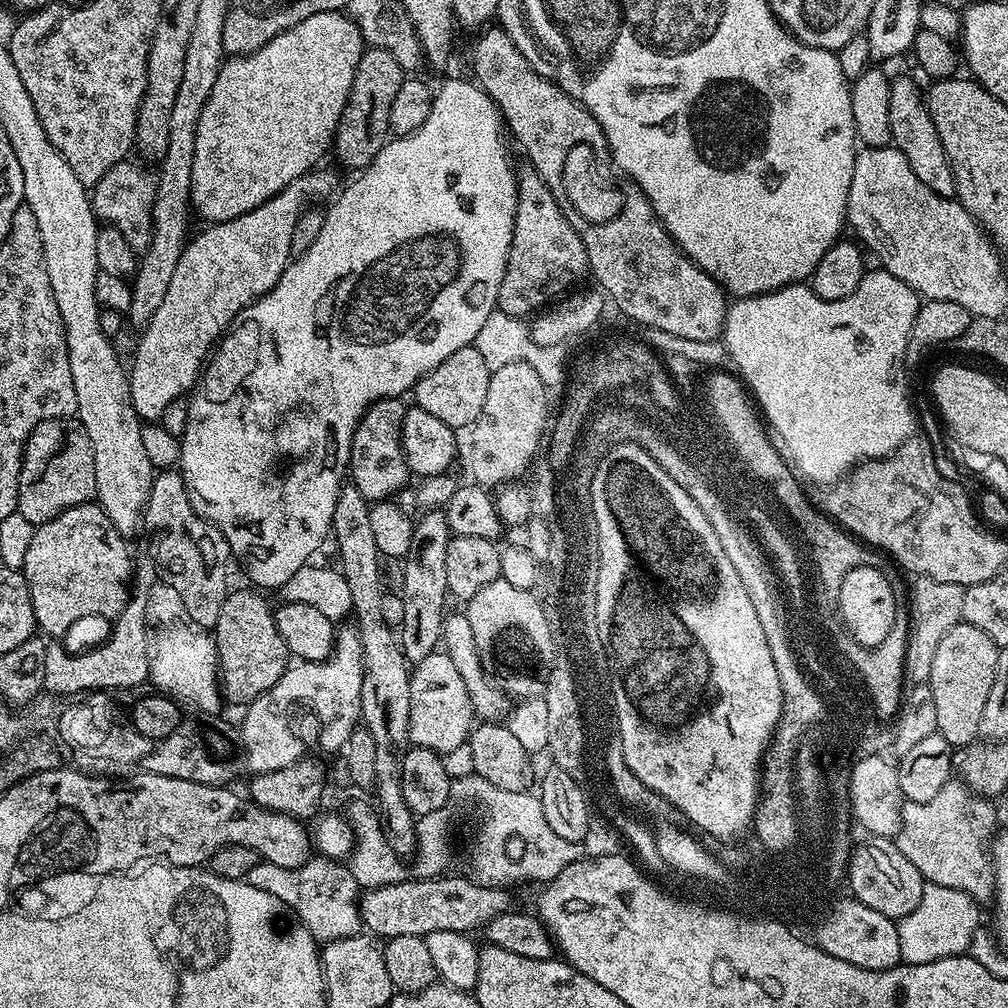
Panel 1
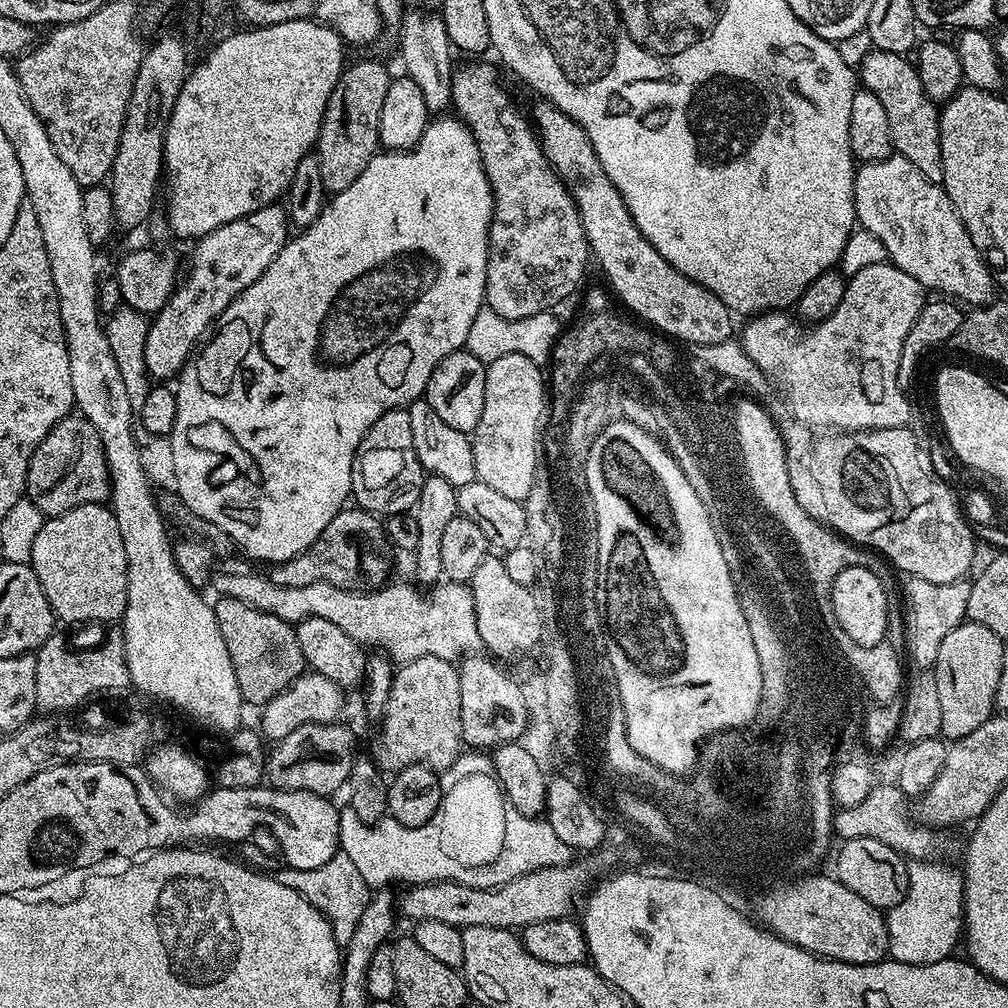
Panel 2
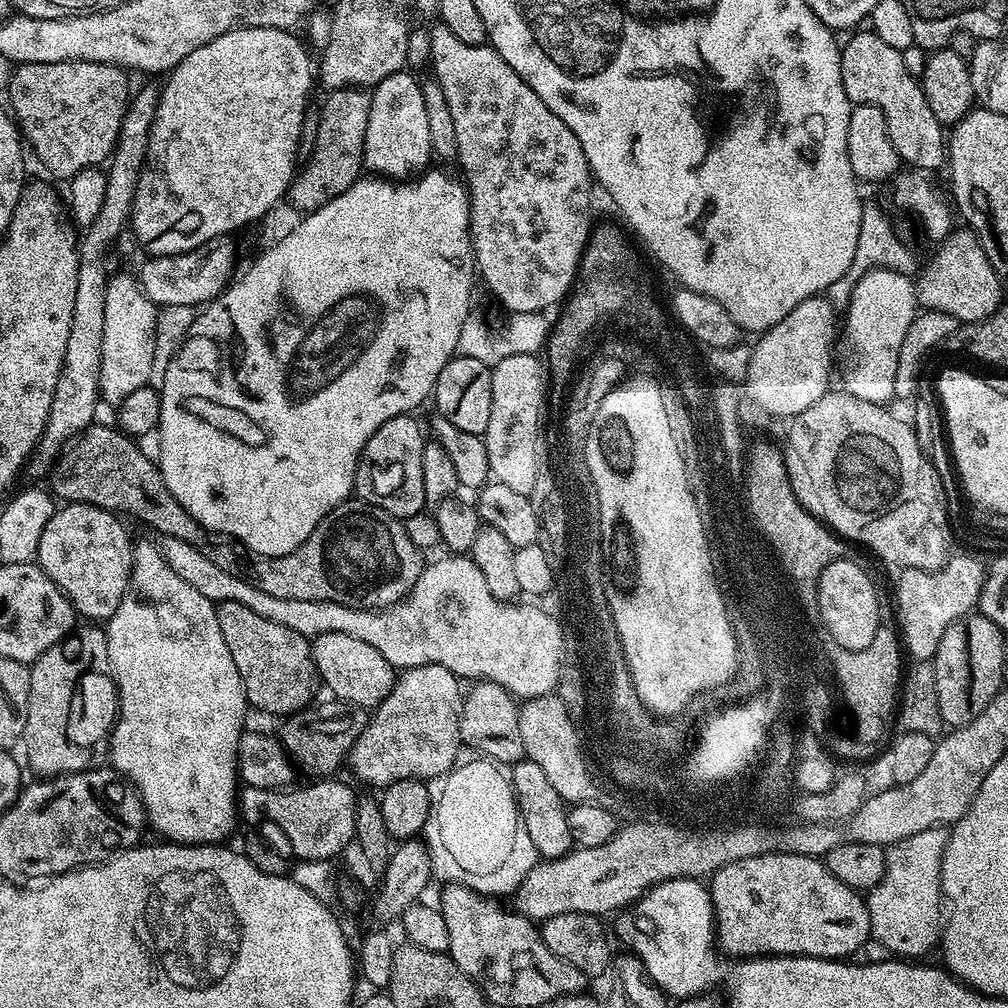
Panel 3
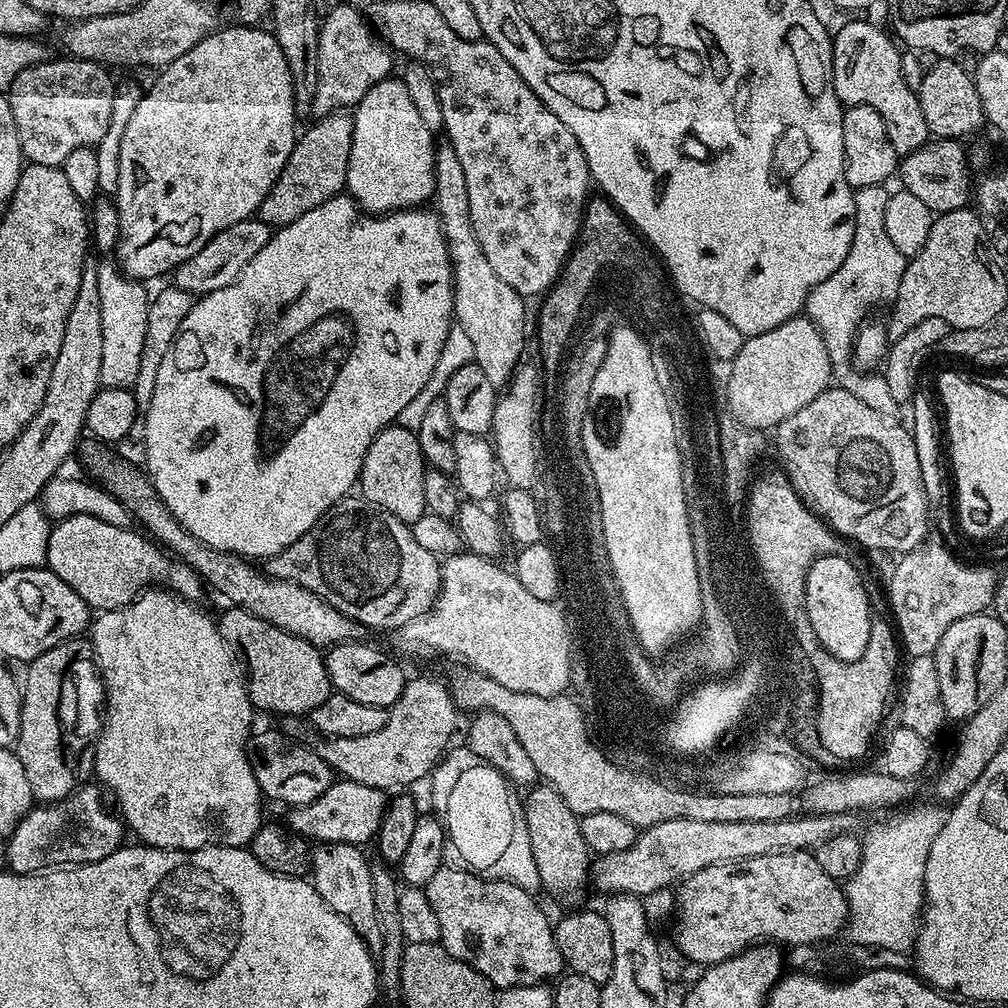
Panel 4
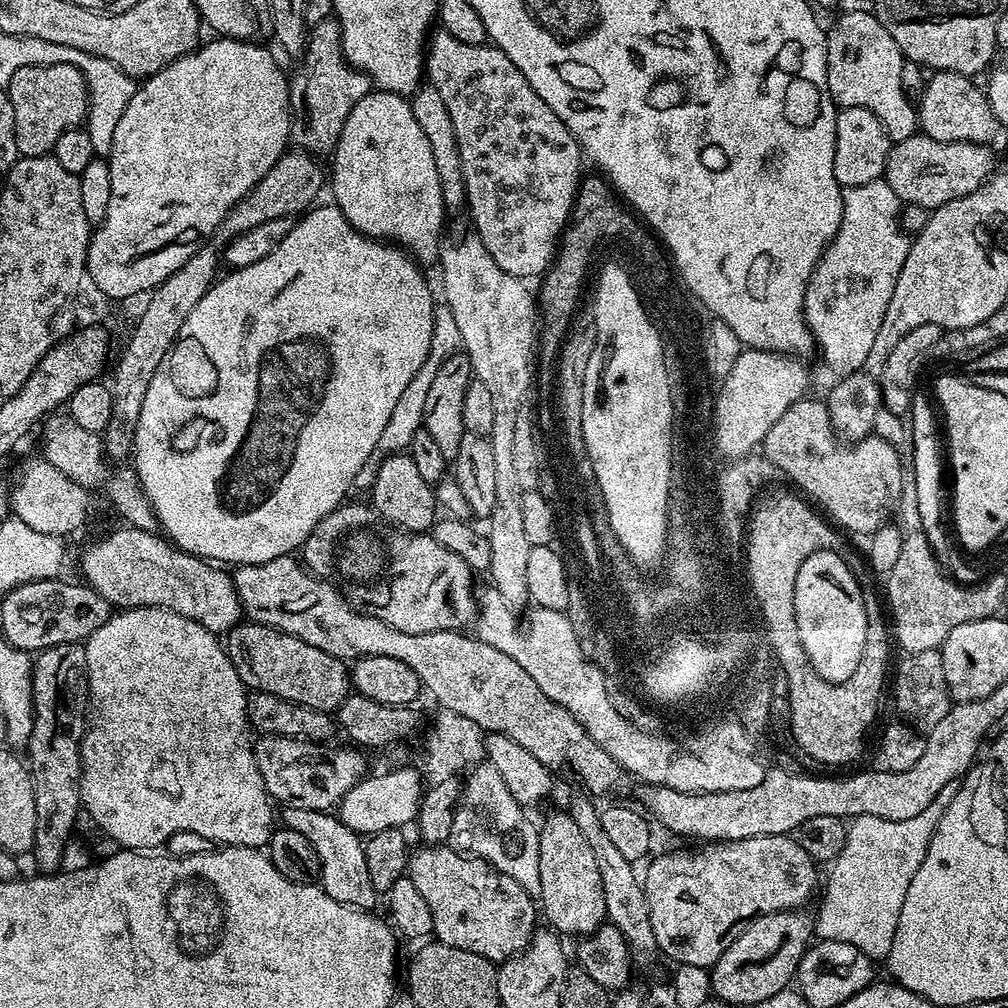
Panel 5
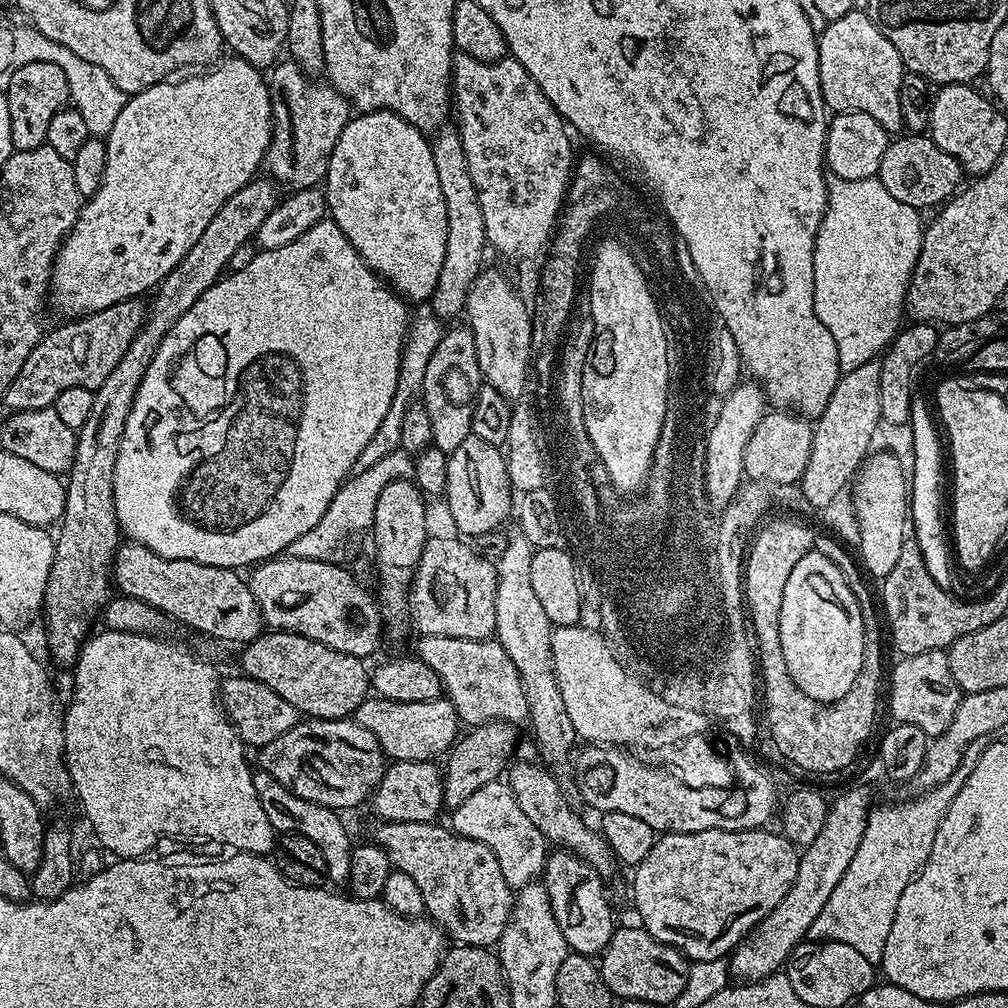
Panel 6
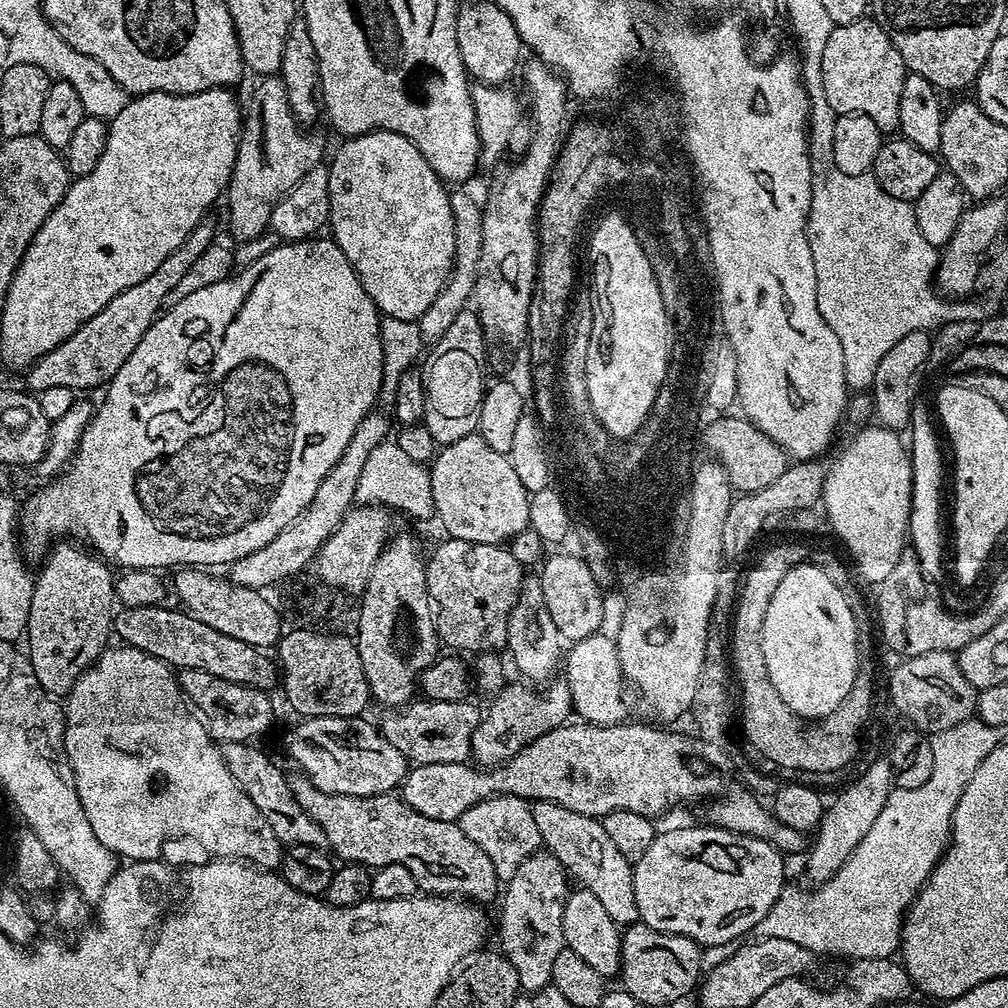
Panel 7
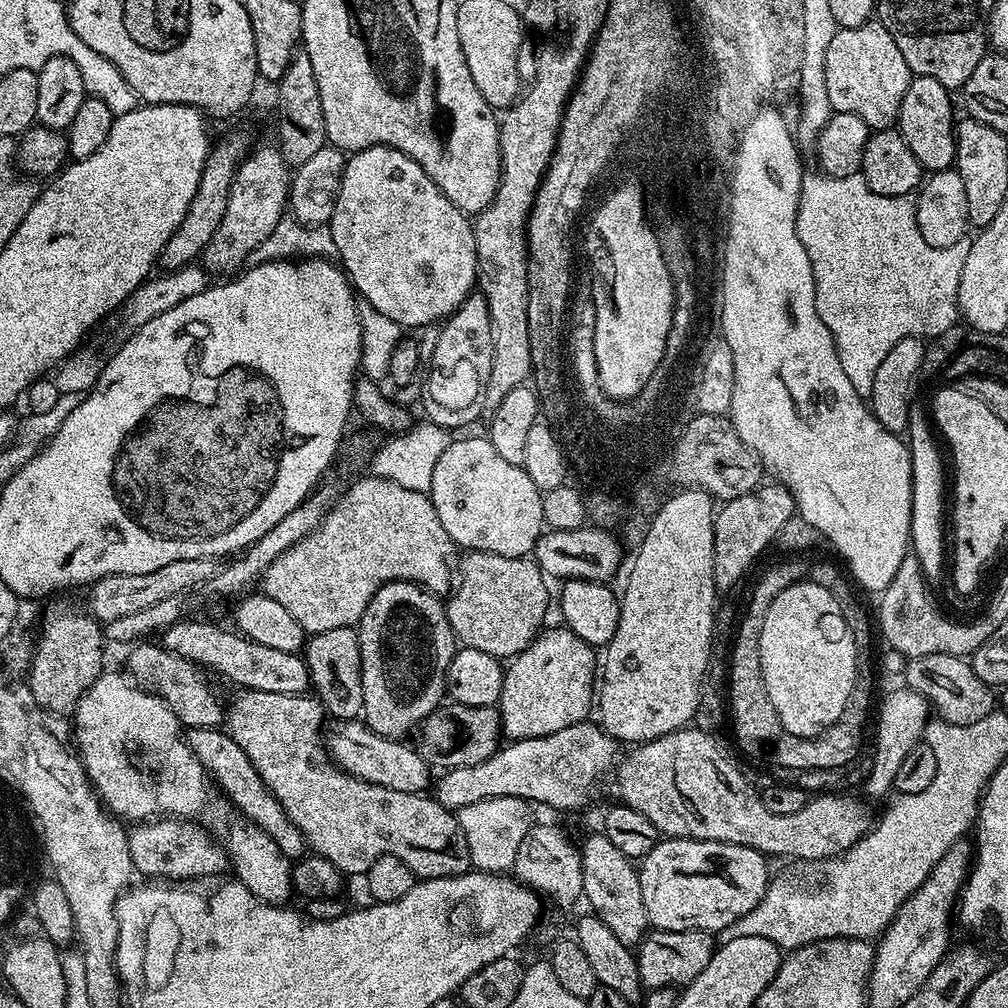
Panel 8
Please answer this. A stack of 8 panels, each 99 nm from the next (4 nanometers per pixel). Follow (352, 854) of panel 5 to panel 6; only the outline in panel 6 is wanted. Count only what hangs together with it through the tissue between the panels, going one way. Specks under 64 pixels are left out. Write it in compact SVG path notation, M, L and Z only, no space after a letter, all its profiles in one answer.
M253 771L252 781L258 790L258 802L262 802L262 810L266 810L266 818L270 818L277 833L300 832L306 838L310 838L314 846L322 850L322 858L326 858L329 881L333 885L343 885L351 870L354 840L348 837L348 828L340 821L341 813L318 802L306 802L306 798L298 798L298 794L286 790L286 786L282 786L282 782L278 782L269 772Z

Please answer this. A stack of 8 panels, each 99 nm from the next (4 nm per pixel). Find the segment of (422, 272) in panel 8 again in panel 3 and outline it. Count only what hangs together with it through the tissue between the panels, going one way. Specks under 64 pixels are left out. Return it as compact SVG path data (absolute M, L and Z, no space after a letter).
M405 70L390 74L390 78L382 78L382 82L378 82L371 89L372 101L370 102L370 122L366 122L366 142L364 143L364 167L369 173L375 174L380 178L391 178L397 182L407 181L409 178L415 177L417 174L425 171L429 167L428 160L433 159L432 147L430 146L430 125L426 119L426 102L422 102L422 90L420 89L421 81L415 80L411 71Z

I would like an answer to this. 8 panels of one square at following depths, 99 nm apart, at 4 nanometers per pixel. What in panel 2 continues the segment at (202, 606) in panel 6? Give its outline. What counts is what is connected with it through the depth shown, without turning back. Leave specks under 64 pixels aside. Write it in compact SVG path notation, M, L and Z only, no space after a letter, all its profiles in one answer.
M83 504L74 510L66 510L61 516L49 516L38 539L34 541L32 568L42 582L42 590L52 607L57 621L68 624L84 624L87 620L116 620L122 616L122 594L128 590L128 563L126 550L118 534L118 522L111 507L104 504Z

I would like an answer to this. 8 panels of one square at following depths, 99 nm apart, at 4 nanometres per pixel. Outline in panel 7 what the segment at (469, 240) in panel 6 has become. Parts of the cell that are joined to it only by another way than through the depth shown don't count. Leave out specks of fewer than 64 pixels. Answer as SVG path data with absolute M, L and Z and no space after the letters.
M464 190L453 191L450 195L450 214L454 214L454 262L452 272L448 275L447 282L438 290L434 302L422 314L418 321L420 333L425 345L431 346L446 334L446 329L458 319L458 314L462 314L473 299L476 290L476 279L478 278L478 261L482 259L482 218L484 209L481 201L475 200Z

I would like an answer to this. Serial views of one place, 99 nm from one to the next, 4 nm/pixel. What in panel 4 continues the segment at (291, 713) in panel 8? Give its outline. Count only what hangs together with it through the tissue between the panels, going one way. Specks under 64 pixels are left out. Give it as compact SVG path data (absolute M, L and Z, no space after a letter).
M440 868L426 886L438 918L440 947L478 970L496 990L555 981L566 965L556 945L553 921L536 905L537 897L522 886L487 880L460 868Z

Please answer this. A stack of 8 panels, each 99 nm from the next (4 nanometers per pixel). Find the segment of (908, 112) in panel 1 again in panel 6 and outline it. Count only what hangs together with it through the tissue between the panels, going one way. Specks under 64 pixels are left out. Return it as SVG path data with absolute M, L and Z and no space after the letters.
M853 10L842 18L825 23L818 36L818 74L825 108L833 113L870 114L890 134L904 128L900 109L900 87L905 74L904 63L890 46L890 38L878 30L867 11Z

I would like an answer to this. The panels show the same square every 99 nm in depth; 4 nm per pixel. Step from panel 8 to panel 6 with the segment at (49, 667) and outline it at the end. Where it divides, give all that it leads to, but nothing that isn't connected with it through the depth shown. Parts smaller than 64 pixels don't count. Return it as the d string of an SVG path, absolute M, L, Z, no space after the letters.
M252 179L238 190L238 194L226 198L222 210L210 218L210 226L202 230L198 242L186 250L186 258L182 258L182 262L178 262L178 266L174 266L174 270L170 270L170 274L166 274L164 281L151 293L152 304L150 300L140 333L134 342L130 342L118 366L110 370L106 382L94 391L94 410L78 430L72 470L66 476L64 518L58 524L60 536L58 532L55 537L54 566L46 582L42 605L42 617L48 623L48 652L60 664L75 665L84 641L93 631L92 619L95 616L97 619L102 606L114 595L114 561L116 549L122 543L122 533L114 510L112 471L138 386L150 362L154 362L162 338L166 338L174 322L178 322L178 318L225 275L227 264L235 258L236 251L255 237L270 210L274 210L278 203L277 185L271 179L260 179Z

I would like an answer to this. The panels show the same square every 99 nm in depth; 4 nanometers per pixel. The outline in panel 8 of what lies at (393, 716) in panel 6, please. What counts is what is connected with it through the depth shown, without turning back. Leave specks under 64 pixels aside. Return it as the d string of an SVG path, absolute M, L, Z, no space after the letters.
M448 702L436 708L424 719L424 723L419 725L419 732L420 757L436 770L478 766L478 762L486 762L486 758L495 754L502 744L500 713L495 707L479 708Z

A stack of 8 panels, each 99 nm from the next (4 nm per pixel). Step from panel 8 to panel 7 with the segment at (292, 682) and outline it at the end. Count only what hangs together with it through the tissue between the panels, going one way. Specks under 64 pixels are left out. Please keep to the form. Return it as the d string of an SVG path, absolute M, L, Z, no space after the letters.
M160 604L124 608L115 617L114 632L121 636L123 643L129 648L137 648L158 657L162 662L171 664L173 669L193 668L206 670L206 674L214 674L217 678L226 678L226 682L238 682L242 686L257 688L263 692L272 690L282 680L282 673L277 661L272 660L267 651L255 648L250 642L242 642L238 638L230 638L230 634L222 634L214 630L214 626L206 626L206 622L198 622L189 614L176 608L164 608Z

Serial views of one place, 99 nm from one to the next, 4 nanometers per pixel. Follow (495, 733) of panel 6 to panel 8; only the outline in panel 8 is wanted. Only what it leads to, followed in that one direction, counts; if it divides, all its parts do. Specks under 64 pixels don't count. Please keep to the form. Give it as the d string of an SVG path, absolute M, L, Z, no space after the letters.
M566 626L545 627L531 644L507 661L502 682L502 694L498 711L500 730L509 741L538 738L554 734L554 730L566 730L566 726L583 724L589 719L588 711L594 708L594 681L598 676L598 656L593 645L582 642Z

